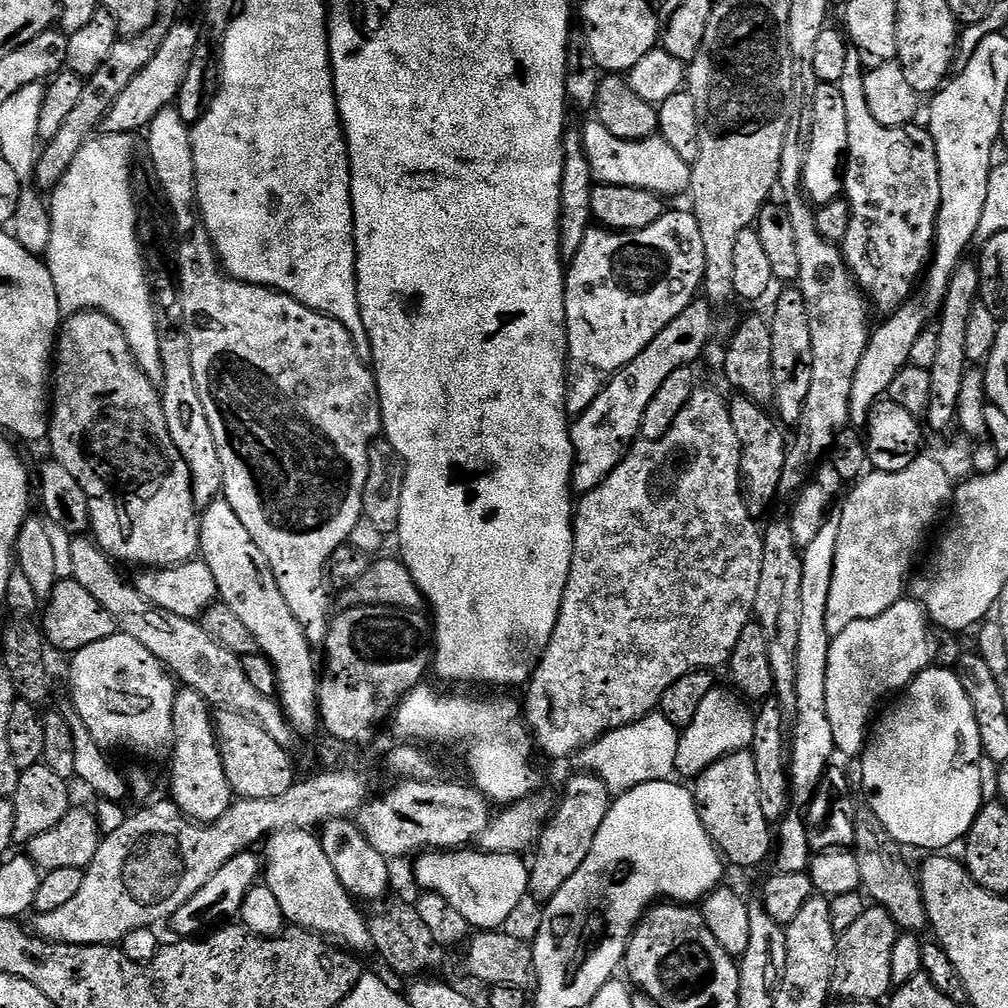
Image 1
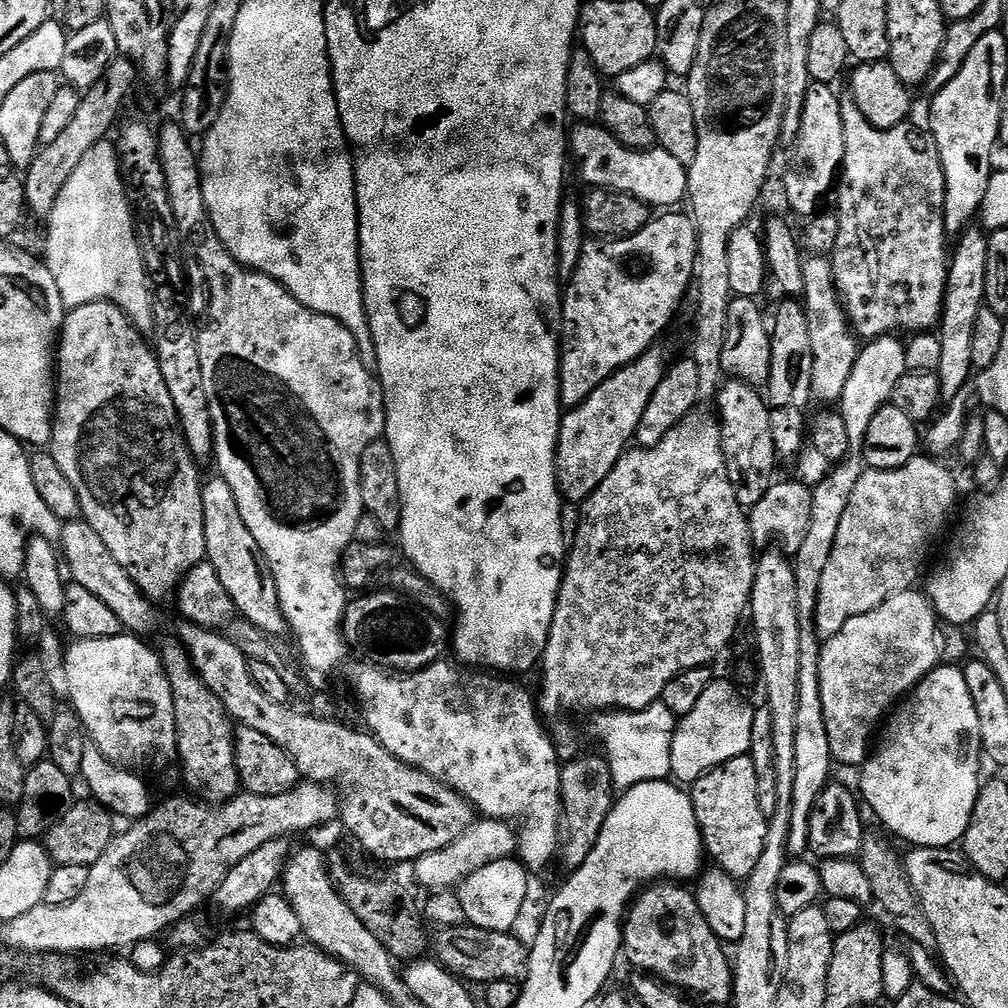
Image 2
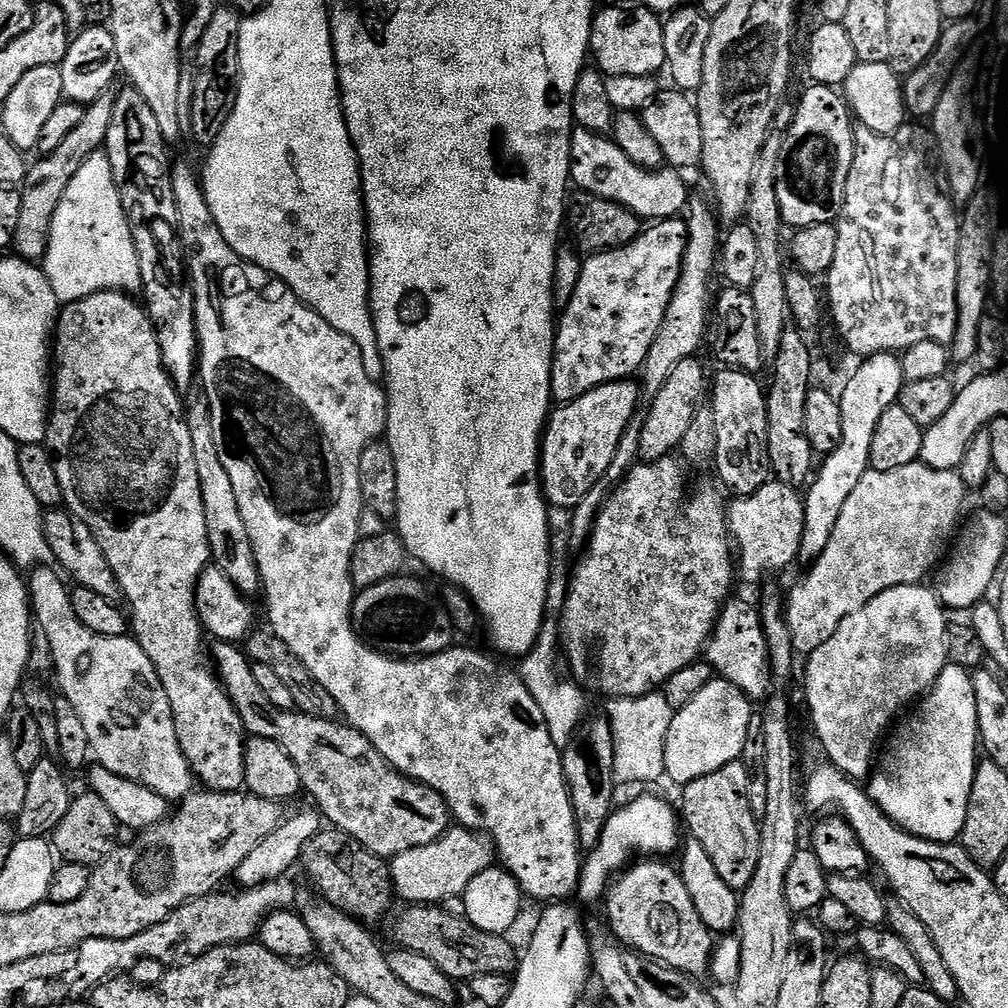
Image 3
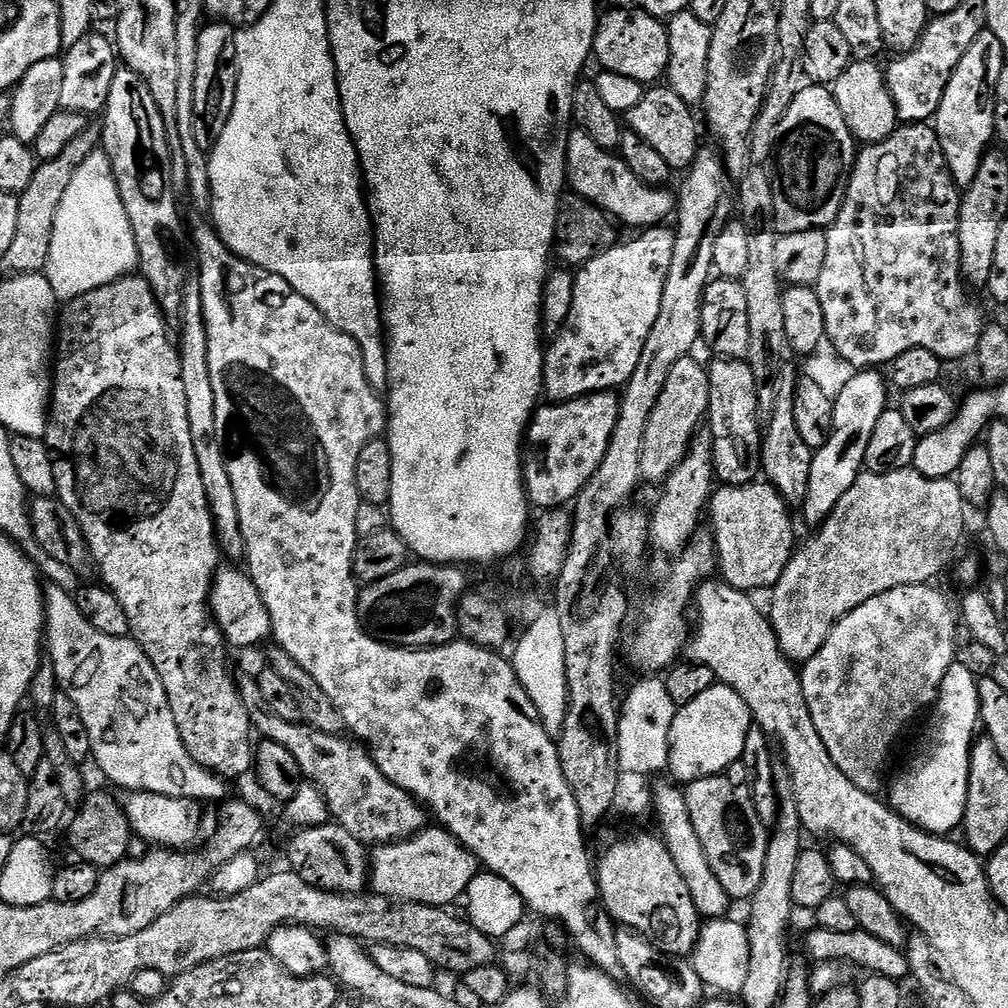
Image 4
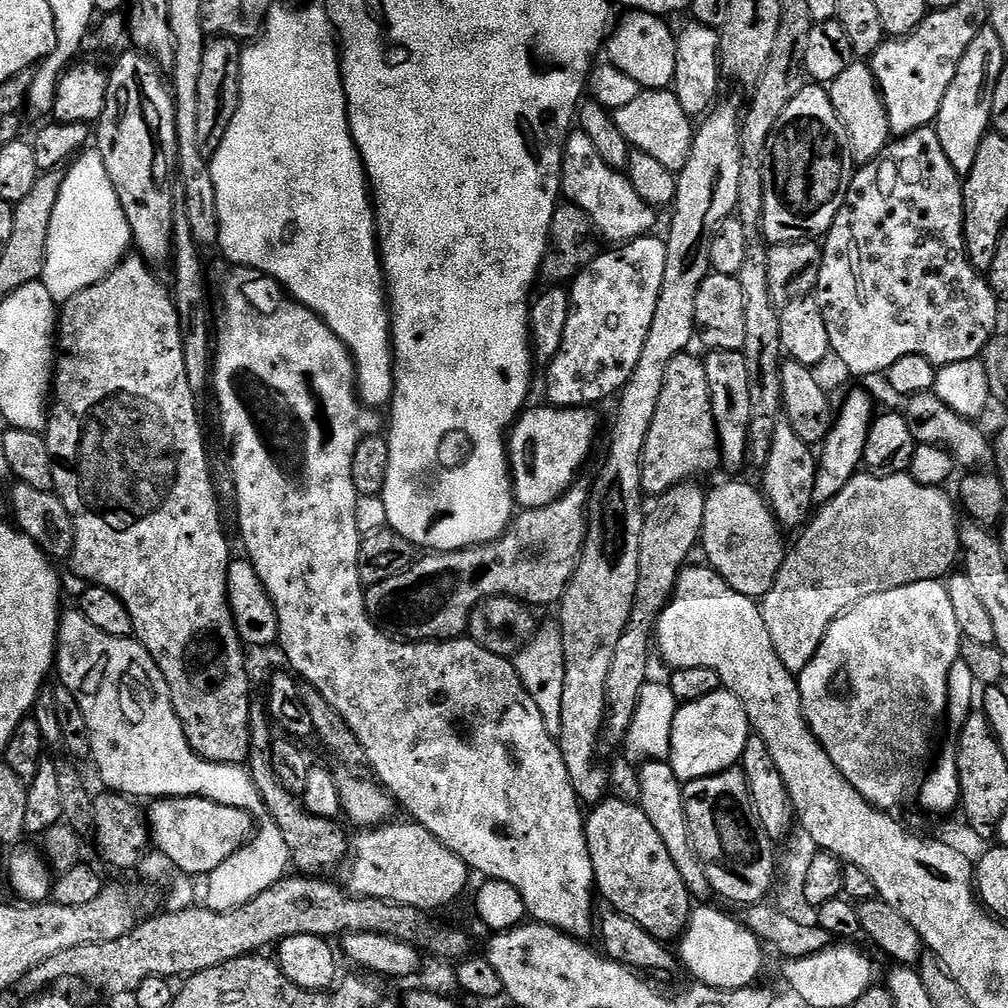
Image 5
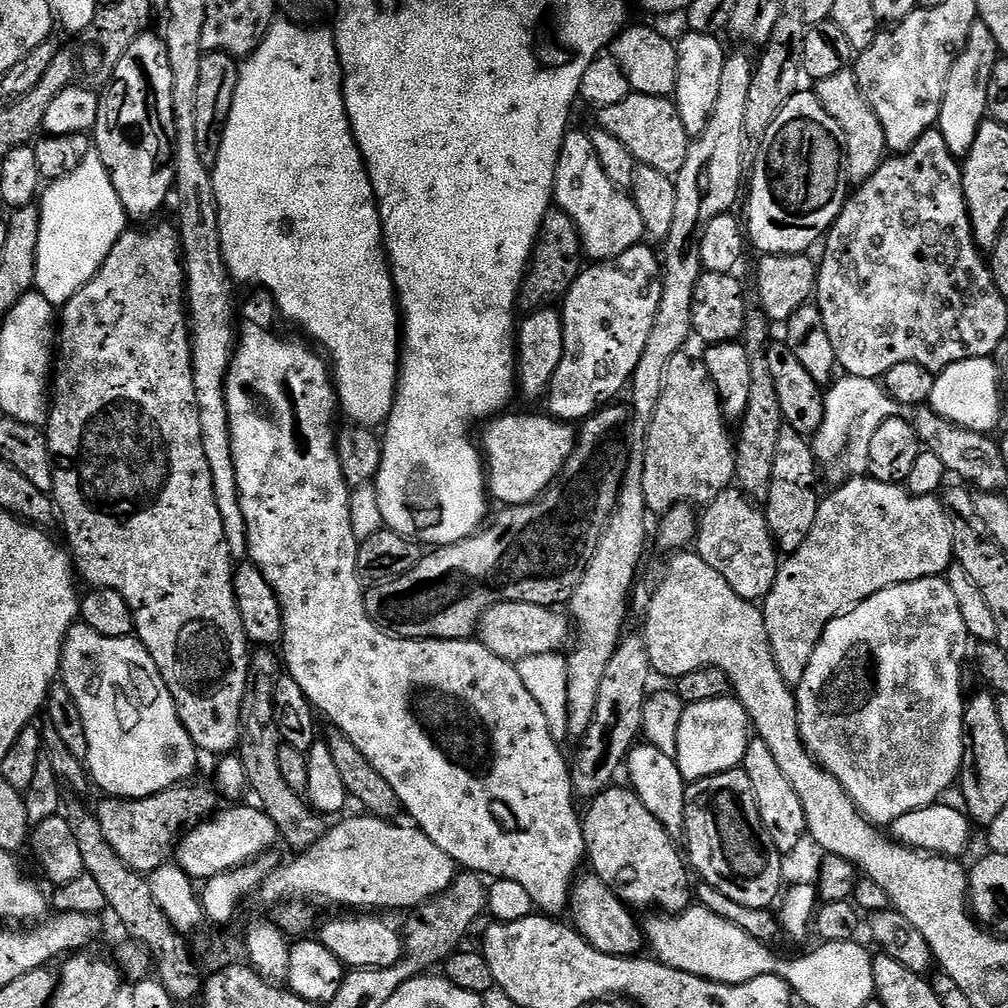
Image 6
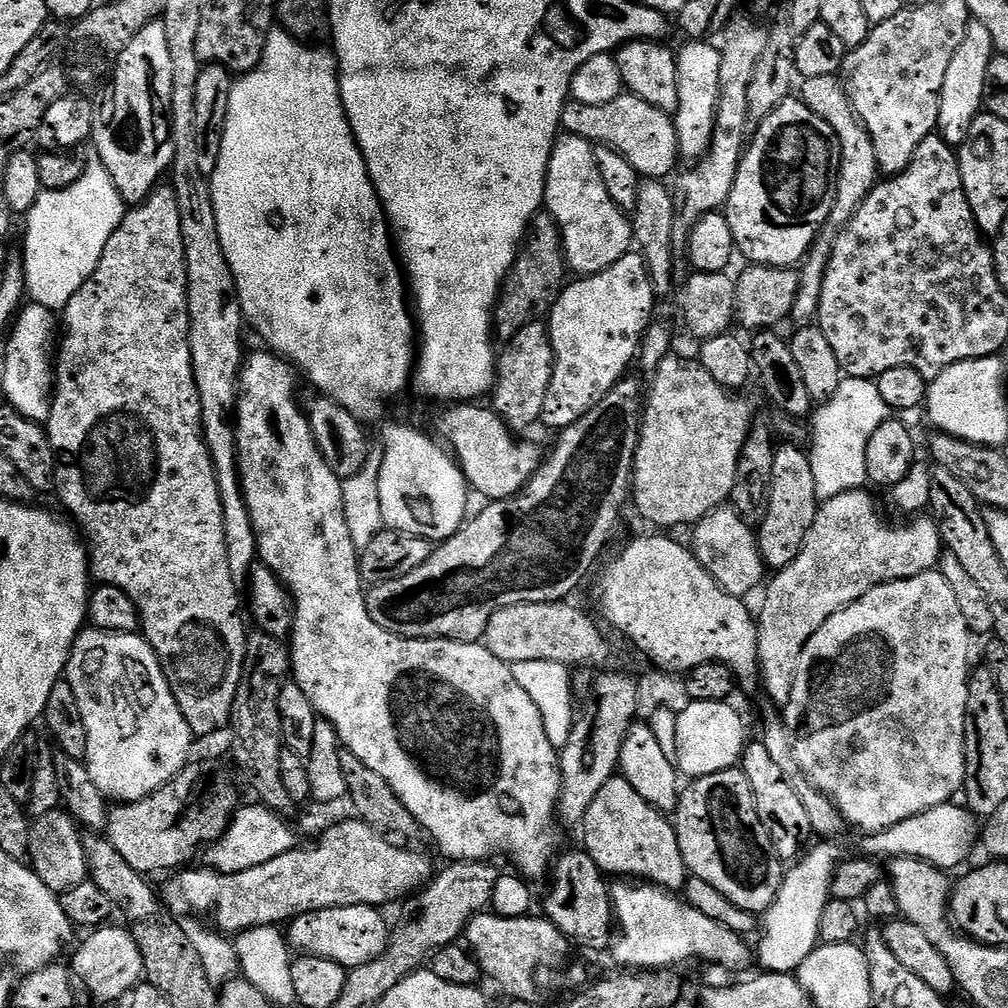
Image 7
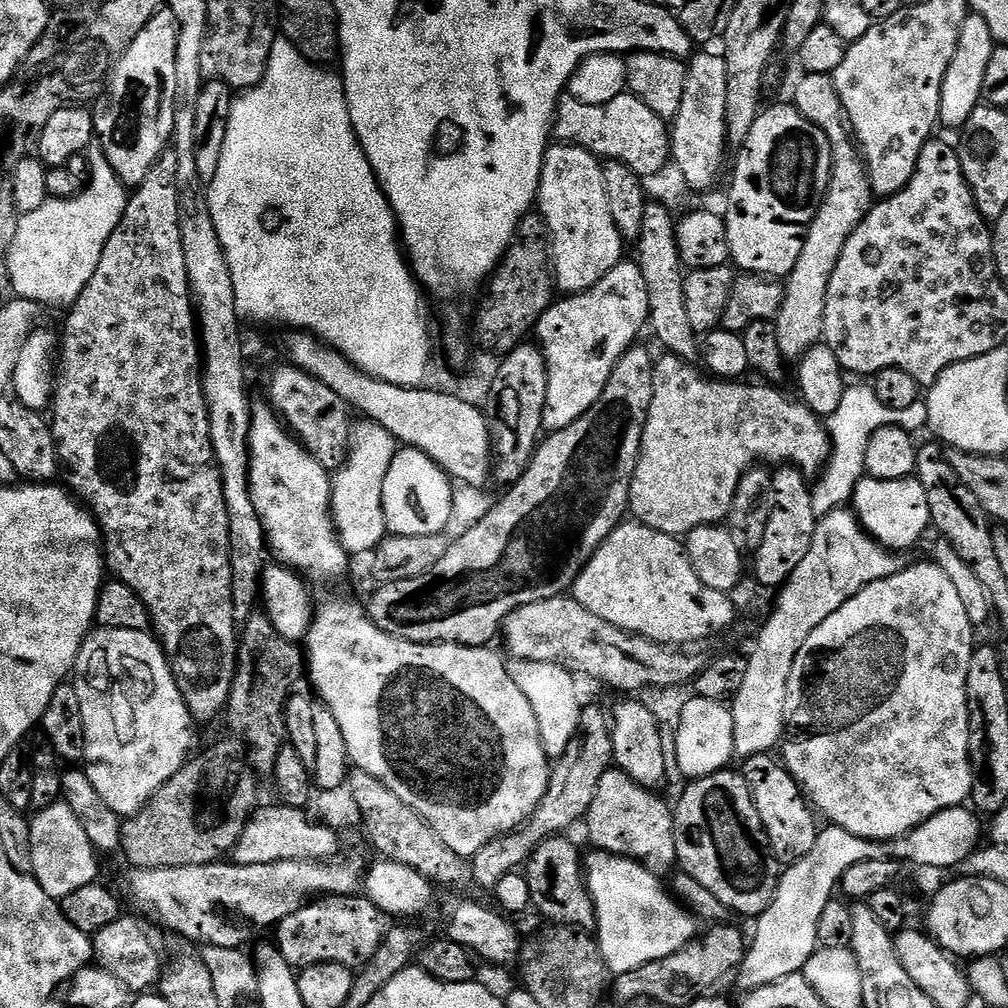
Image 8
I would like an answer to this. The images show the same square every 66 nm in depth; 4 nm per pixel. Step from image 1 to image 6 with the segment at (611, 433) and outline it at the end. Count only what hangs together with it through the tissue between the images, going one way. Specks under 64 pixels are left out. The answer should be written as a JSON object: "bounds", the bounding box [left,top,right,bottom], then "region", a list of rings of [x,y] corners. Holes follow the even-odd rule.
{"bounds":[482,414,577,506],"region":[[[501,414],[485,423],[482,455],[486,461],[486,487],[504,506],[529,504],[547,490],[576,448],[577,429],[555,416]]]}

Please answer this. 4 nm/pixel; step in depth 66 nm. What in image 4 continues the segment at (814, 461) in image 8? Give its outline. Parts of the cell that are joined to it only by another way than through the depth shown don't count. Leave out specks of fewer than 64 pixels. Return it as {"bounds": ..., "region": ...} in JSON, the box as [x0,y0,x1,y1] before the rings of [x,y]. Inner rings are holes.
{"bounds":[640,355,708,485],"region":[[[691,355],[683,356],[674,367],[670,369],[670,375],[666,378],[666,386],[662,386],[662,394],[654,406],[654,414],[650,414],[650,423],[646,426],[646,438],[642,438],[642,462],[640,463],[641,481],[659,485],[668,479],[668,475],[680,465],[688,450],[692,446],[692,440],[696,433],[701,431],[708,414],[708,369],[702,363],[692,360]]]}

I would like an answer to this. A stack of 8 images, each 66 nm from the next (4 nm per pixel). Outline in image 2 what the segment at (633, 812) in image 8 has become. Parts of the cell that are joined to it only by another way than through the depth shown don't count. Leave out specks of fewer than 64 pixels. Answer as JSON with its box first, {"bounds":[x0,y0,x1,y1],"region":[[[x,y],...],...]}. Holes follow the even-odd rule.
{"bounds":[622,882,732,1005],"region":[[[653,882],[633,899],[622,925],[623,955],[628,955],[636,970],[683,990],[689,997],[727,1005],[732,998],[729,953],[724,953],[725,945],[706,926],[695,895],[684,888],[676,882]]]}

